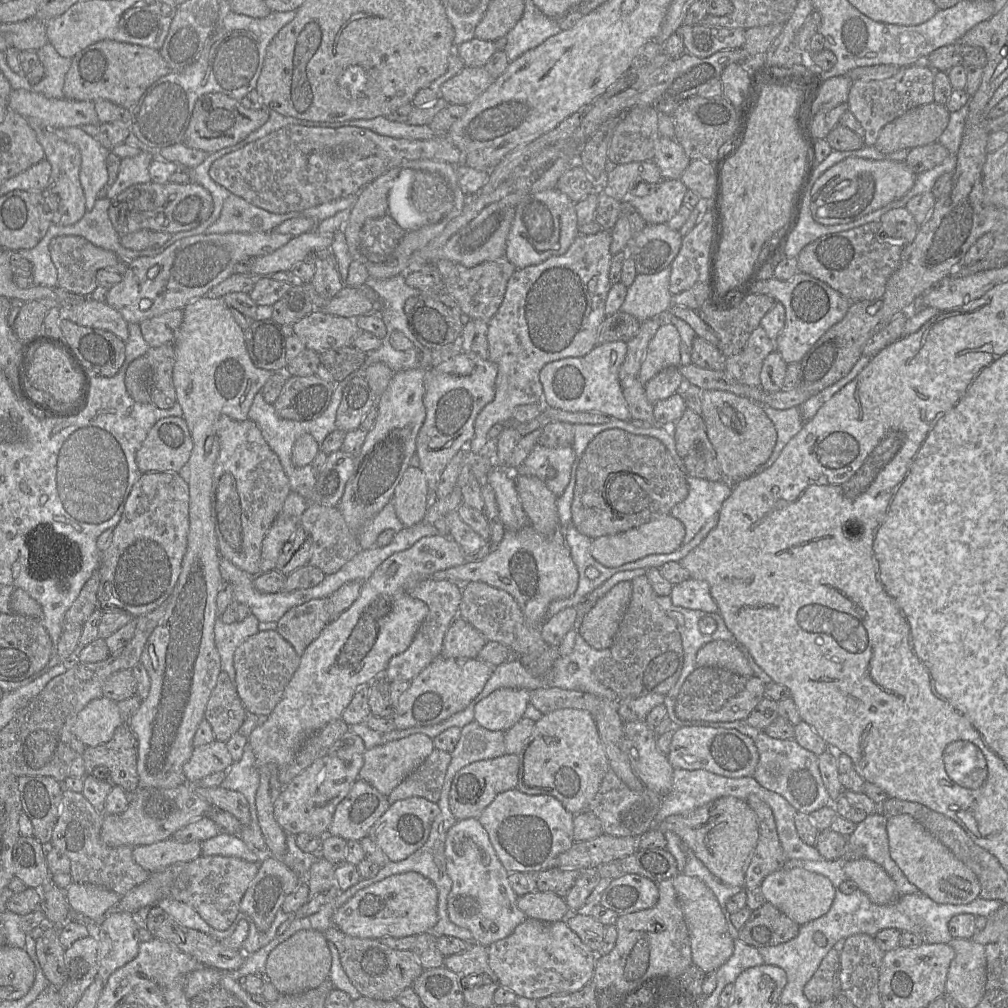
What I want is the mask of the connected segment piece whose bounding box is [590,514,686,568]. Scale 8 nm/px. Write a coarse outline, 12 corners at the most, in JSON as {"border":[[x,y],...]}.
{"border":[[668,514],[593,539],[590,552],[615,568],[682,546],[683,523]]}

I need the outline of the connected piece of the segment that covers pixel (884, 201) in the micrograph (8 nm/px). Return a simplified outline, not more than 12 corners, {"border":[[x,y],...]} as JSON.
{"border":[[846,158],[814,182],[812,217],[853,222],[903,197],[905,162]]}

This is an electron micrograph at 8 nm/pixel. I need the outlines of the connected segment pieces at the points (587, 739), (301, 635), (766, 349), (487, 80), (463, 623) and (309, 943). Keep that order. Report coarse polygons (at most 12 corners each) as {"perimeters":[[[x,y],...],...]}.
{"perimeters":[[[594,716],[535,722],[517,788],[588,810],[610,769]],[[328,598],[287,611],[277,631],[300,656],[331,621]],[[760,325],[725,370],[742,384],[760,386],[766,356],[775,349]],[[465,66],[440,87],[449,104],[468,106],[495,79],[485,67]],[[462,617],[448,628],[440,656],[477,658],[484,636]],[[323,932],[275,947],[265,977],[282,995],[315,989],[332,956]]]}

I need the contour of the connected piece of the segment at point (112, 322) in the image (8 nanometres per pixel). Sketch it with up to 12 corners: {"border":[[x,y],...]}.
{"border":[[86,297],[69,320],[124,342],[128,323],[106,302]]}

